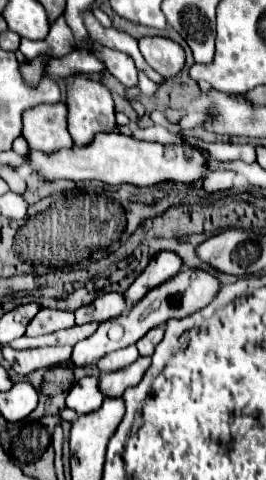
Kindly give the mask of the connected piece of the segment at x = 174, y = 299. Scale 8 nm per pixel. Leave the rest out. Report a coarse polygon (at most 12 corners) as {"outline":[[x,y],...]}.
{"outline":[[182,270],[74,346],[72,364],[136,344],[212,302],[220,280]]}

